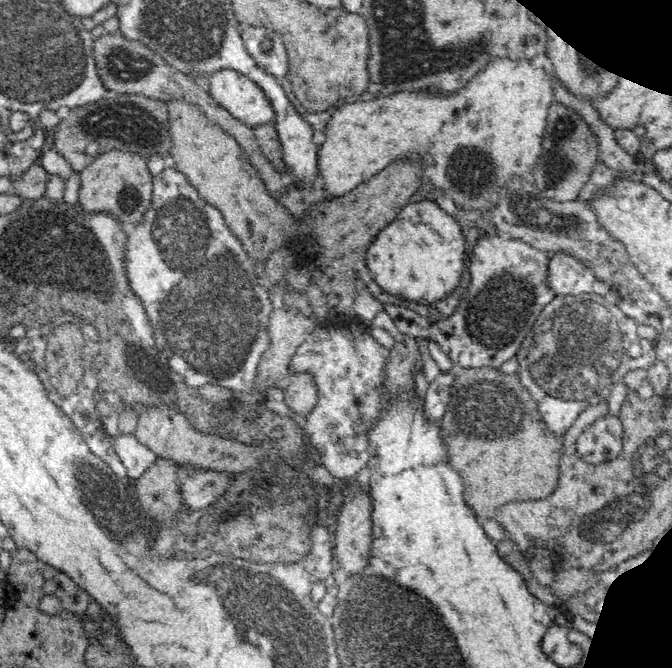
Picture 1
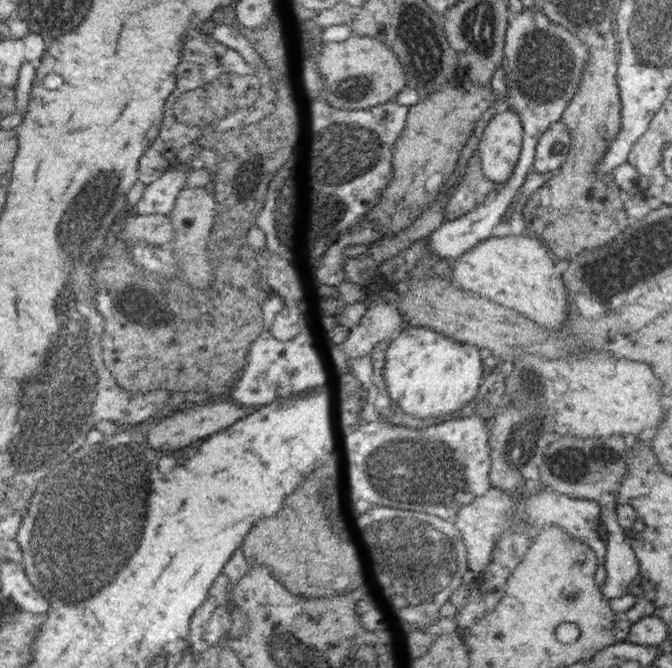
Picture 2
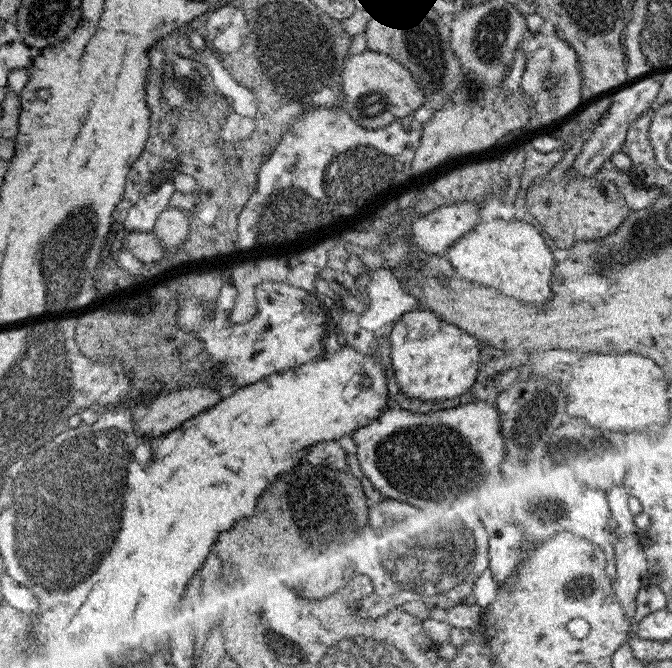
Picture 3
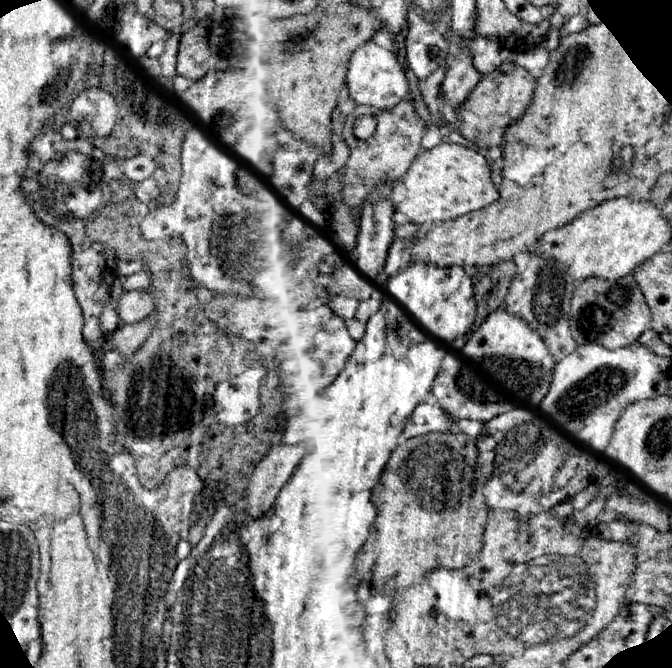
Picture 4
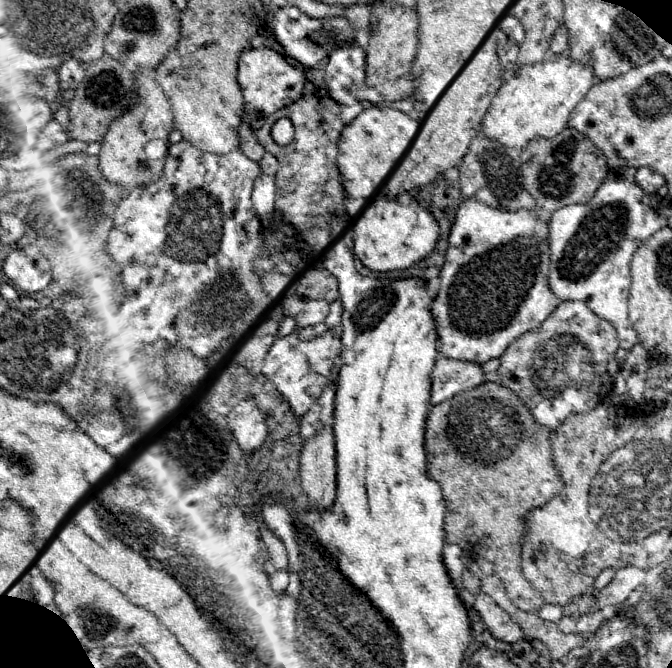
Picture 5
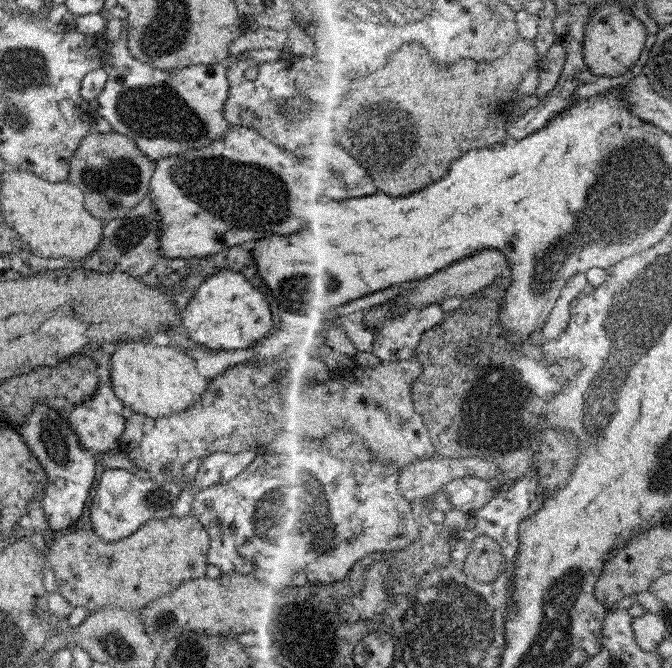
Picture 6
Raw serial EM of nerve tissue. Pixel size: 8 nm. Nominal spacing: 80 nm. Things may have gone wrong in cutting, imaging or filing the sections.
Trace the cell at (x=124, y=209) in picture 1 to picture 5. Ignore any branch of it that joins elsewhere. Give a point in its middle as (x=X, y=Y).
(x=134, y=151)

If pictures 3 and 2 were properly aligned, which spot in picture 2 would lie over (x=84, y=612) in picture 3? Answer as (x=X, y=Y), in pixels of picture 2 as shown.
(x=103, y=615)

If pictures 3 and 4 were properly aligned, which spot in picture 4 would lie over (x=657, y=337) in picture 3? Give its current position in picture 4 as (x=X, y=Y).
(x=616, y=170)

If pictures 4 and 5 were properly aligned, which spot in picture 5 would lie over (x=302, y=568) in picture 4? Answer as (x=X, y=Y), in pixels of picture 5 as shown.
(x=389, y=547)

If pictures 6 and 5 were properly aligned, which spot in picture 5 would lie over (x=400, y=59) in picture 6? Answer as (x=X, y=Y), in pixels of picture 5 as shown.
(x=556, y=478)

